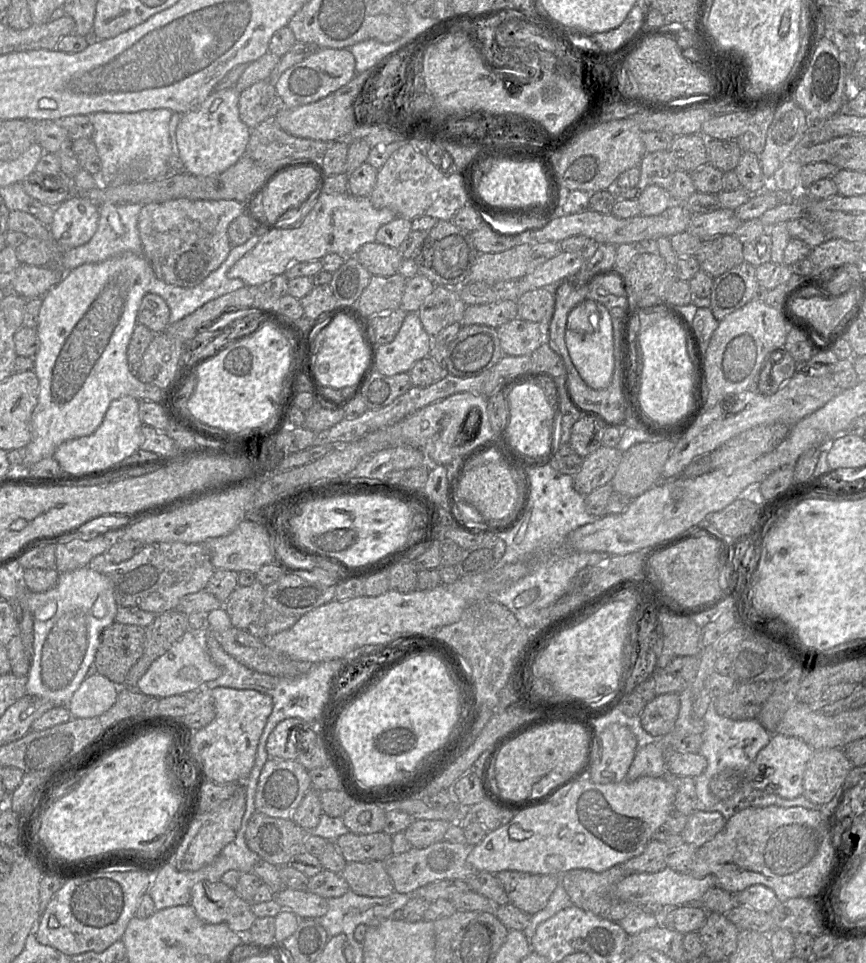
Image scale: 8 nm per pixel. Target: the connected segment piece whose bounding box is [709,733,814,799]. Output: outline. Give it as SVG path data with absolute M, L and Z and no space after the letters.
M771 733L769 743L762 748L746 769L723 769L709 783L710 791L719 799L733 795L749 795L753 791L776 794L794 799L803 794L803 778L807 762L814 750L799 738Z

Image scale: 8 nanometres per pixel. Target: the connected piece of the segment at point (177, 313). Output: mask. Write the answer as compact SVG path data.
M252 235L245 243L238 246L232 246L227 258L222 262L222 264L194 287L179 287L165 283L157 277L153 277L149 284L148 292L157 294L166 301L170 309L169 324L173 324L192 314L198 308L211 300L244 287L245 283L241 279L231 279L227 276L227 273L240 258L248 253L259 242L260 238L261 237L259 236Z

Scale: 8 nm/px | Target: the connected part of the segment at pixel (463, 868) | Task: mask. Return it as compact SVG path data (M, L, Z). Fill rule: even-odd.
M447 841L434 843L426 848L411 848L399 855L391 855L383 861L383 865L392 879L396 892L411 895L418 888L428 883L443 879L467 879L476 871L468 862L467 857L474 846L456 844Z

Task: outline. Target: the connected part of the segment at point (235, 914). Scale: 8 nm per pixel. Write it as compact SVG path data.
M202 881L191 889L189 903L197 916L208 924L227 924L240 934L247 934L257 918L252 904L243 900L222 882Z

